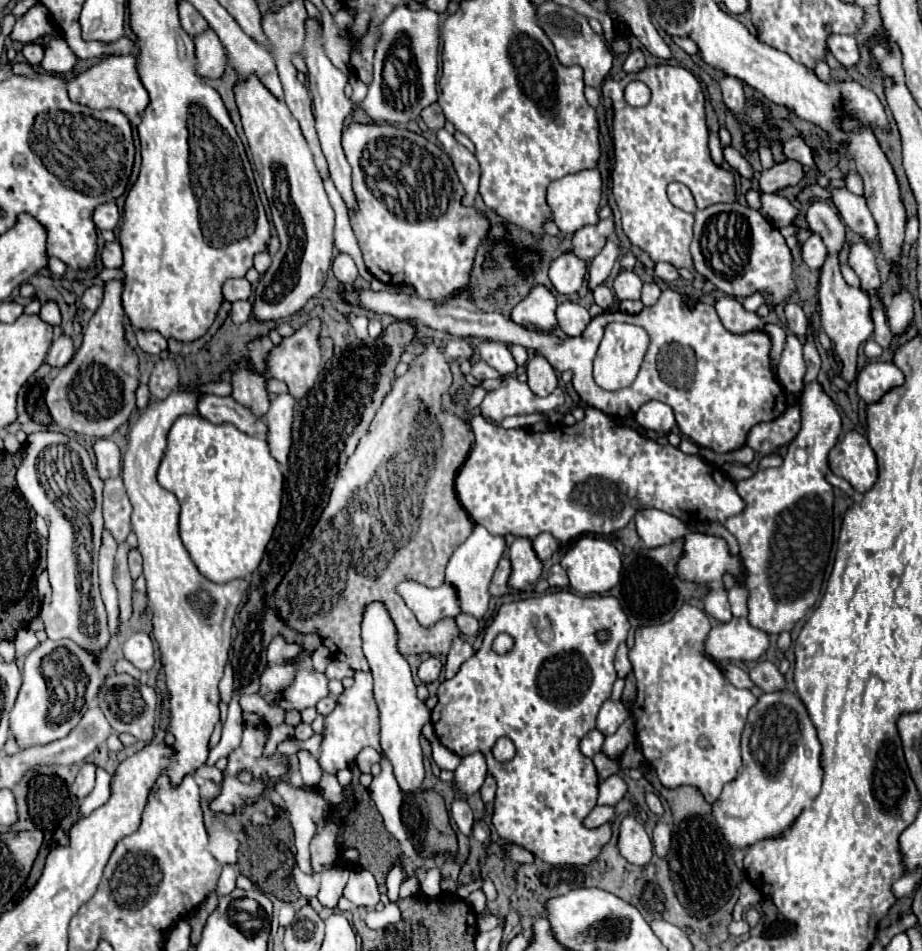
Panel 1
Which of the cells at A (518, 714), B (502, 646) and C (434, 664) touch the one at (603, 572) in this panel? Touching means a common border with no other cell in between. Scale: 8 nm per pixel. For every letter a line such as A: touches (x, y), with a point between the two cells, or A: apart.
A: touches (587, 594)
B: apart
C: apart

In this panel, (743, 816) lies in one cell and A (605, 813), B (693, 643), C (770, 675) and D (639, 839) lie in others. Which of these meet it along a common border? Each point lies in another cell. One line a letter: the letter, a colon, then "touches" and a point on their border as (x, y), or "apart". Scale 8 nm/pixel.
A: apart
B: touches (740, 753)
C: touches (775, 690)
D: apart

